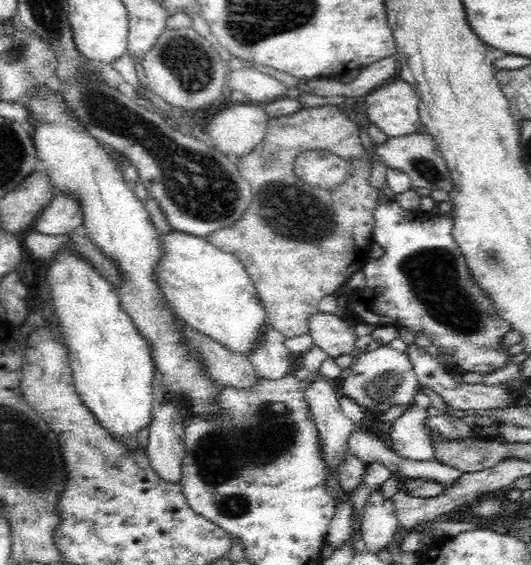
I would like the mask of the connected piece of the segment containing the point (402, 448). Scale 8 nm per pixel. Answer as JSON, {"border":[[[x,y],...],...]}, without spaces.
{"border":[[[422,388],[415,394],[409,410],[398,420],[390,422],[390,442],[392,450],[400,459],[409,461],[429,461],[435,457],[430,435],[426,433],[425,420],[430,408],[430,398]]]}

